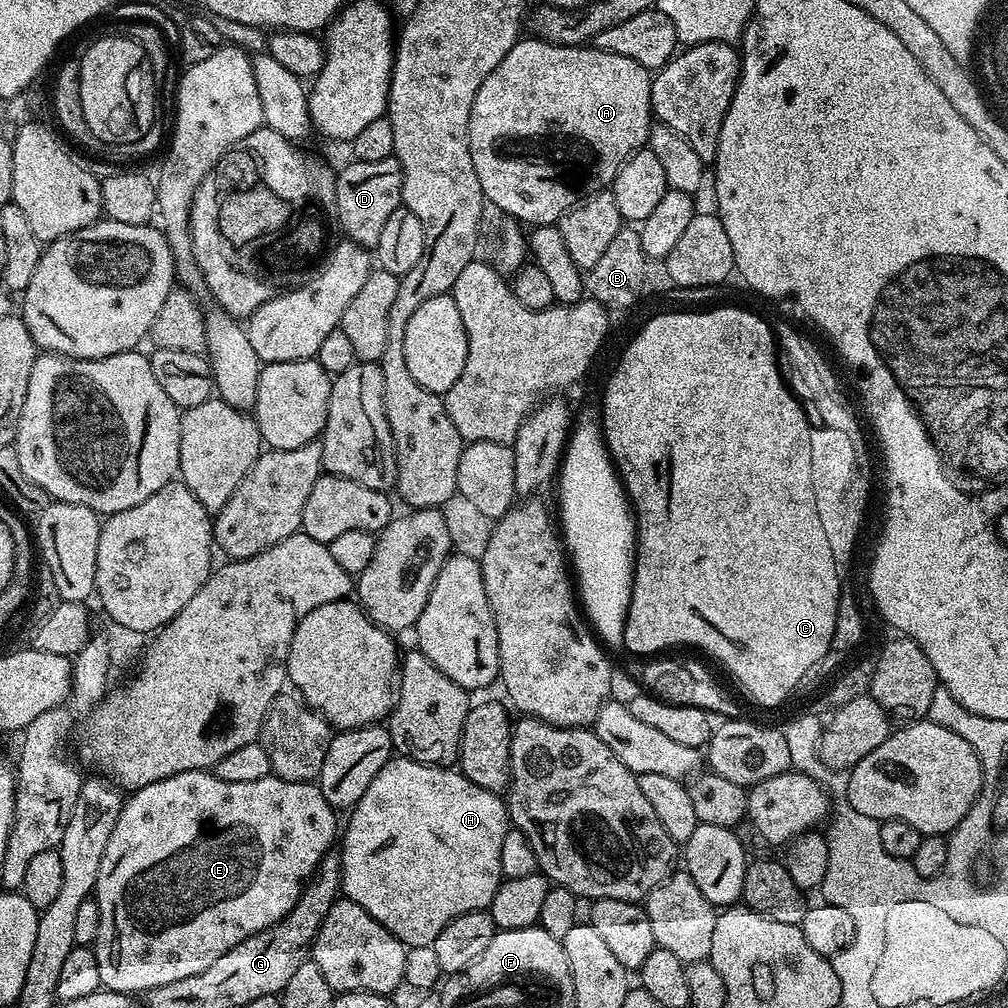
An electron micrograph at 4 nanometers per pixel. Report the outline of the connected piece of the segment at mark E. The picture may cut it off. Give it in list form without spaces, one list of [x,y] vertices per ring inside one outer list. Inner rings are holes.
[[[208,770],[183,772],[170,778],[162,778],[158,782],[150,782],[150,786],[142,786],[131,793],[118,814],[118,822],[114,822],[110,842],[106,842],[106,854],[102,854],[102,866],[98,866],[94,899],[98,906],[100,921],[94,951],[98,958],[101,985],[110,992],[143,994],[149,992],[151,988],[178,982],[178,978],[190,978],[194,974],[202,974],[202,970],[206,970],[206,966],[211,966],[216,959],[222,958],[226,950],[274,926],[295,906],[304,892],[304,885],[311,880],[312,873],[324,861],[325,856],[329,855],[331,848],[328,847],[331,846],[332,839],[334,844],[338,836],[336,816],[338,816],[337,809],[328,805],[326,798],[322,798],[320,789],[315,783],[286,782],[274,775],[258,778],[258,782],[222,782]]]

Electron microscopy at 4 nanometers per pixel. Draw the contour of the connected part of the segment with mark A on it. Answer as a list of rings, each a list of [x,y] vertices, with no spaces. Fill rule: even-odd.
[[[521,38],[516,41],[510,54],[490,70],[490,78],[478,86],[478,94],[474,94],[474,106],[470,110],[470,126],[468,141],[470,142],[470,158],[474,162],[474,170],[478,174],[478,182],[482,186],[482,194],[489,205],[501,208],[513,221],[524,226],[556,224],[560,217],[572,209],[578,201],[593,193],[605,191],[611,185],[618,170],[640,148],[648,143],[648,132],[654,123],[652,111],[652,78],[653,73],[643,68],[634,58],[622,58],[622,54],[607,52],[595,46],[573,46],[571,44],[551,44],[539,38]]]

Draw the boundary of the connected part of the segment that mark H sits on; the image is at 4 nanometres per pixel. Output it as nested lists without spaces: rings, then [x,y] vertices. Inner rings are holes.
[[[393,758],[386,766],[382,766],[382,770],[378,770],[374,782],[366,786],[366,794],[362,794],[362,798],[351,809],[350,815],[352,817],[349,818],[348,825],[345,828],[343,825],[338,849],[340,886],[343,895],[358,906],[362,906],[362,910],[366,910],[370,918],[386,926],[386,930],[390,930],[390,934],[394,934],[394,938],[398,938],[405,946],[413,948],[432,944],[434,938],[438,938],[438,934],[442,934],[442,930],[454,918],[467,912],[483,912],[491,909],[494,894],[502,883],[502,838],[506,838],[510,827],[505,801],[497,793],[482,790],[482,786],[474,786],[474,782],[467,780],[458,770],[449,770],[447,767],[434,764],[420,764],[407,758]]]

